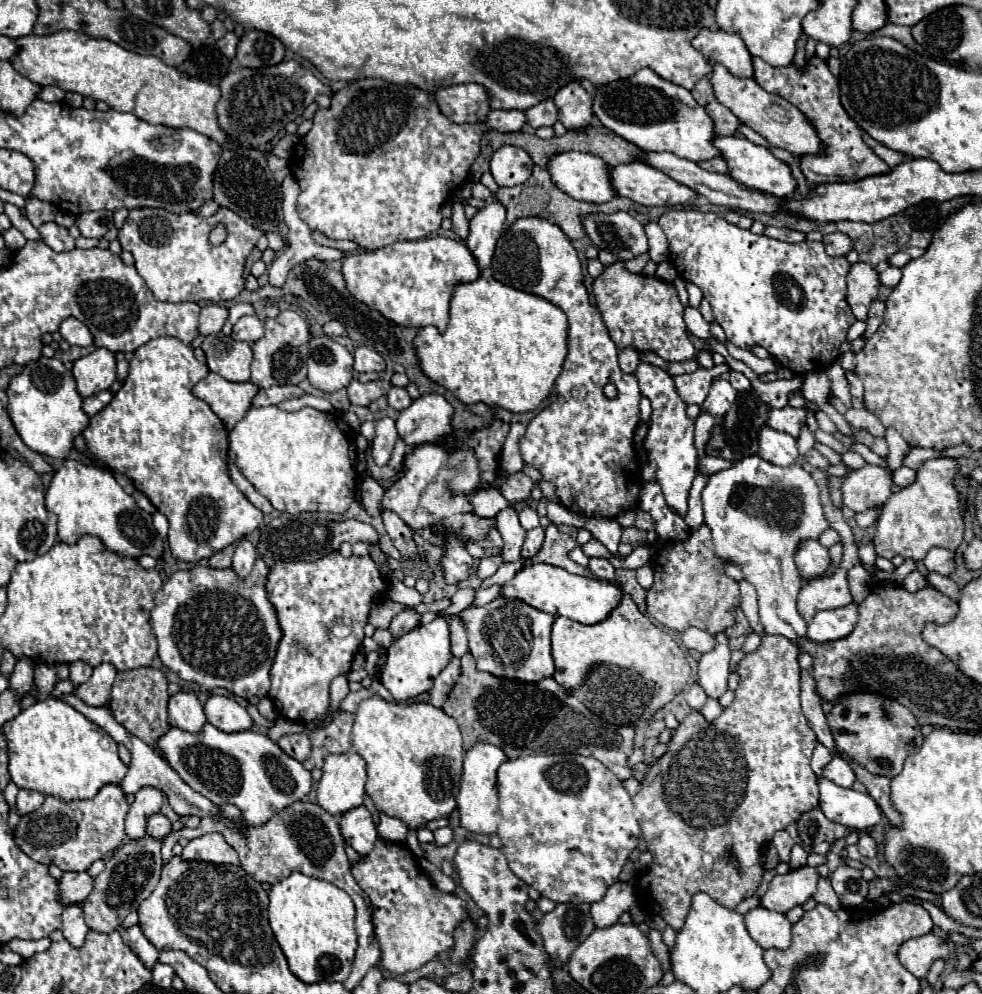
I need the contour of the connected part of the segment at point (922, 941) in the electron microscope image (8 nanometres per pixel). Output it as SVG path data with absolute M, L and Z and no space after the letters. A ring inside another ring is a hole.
M924 934L920 938L910 938L906 940L900 950L898 950L898 960L900 964L912 972L916 978L926 978L928 968L936 958L948 958L950 948L948 944L936 936L936 934Z

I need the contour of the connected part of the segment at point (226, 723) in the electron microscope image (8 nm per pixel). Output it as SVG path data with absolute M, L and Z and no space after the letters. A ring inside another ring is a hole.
M210 696L204 704L204 712L208 722L222 732L242 732L254 728L246 708L226 696Z

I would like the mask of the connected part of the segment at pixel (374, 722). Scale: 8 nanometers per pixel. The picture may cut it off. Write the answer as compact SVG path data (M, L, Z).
M372 696L360 702L352 726L352 746L354 750L364 758L366 762L366 792L374 800L376 808L380 812L386 812L388 816L400 818L408 826L408 848L418 858L424 857L424 851L417 838L417 829L434 818L448 818L452 810L456 808L456 794L458 794L458 782L462 776L462 736L458 730L458 724L452 716L446 716L442 708L432 706L430 702L388 702L380 696Z

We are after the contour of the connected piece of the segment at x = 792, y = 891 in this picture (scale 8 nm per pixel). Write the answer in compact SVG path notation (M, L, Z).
M802 866L796 870L790 870L788 874L776 874L766 894L760 898L760 906L786 914L794 906L800 906L816 892L818 872L812 866Z

